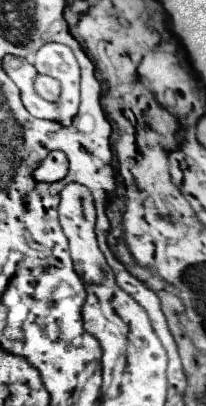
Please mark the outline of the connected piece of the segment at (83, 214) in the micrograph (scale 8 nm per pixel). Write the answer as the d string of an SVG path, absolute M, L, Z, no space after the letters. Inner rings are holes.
M68 184L68 200L61 201L58 206L58 220L65 236L69 239L69 249L76 274L112 274L110 266L104 262L104 256L100 254L100 248L96 246L96 234L94 234L94 222L96 222L96 210L90 196L90 190L80 184ZM102 256L102 260L100 260ZM92 262L96 262L92 266Z

